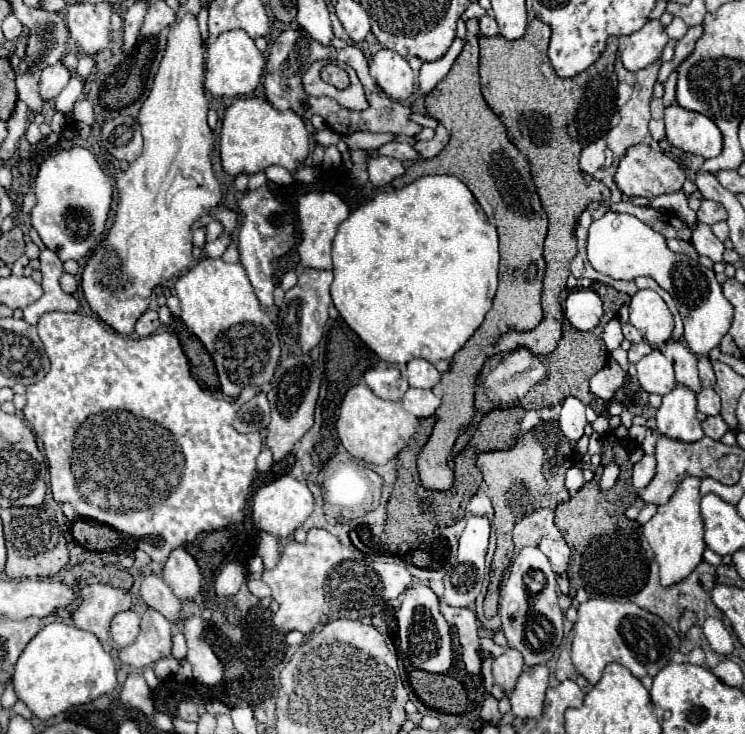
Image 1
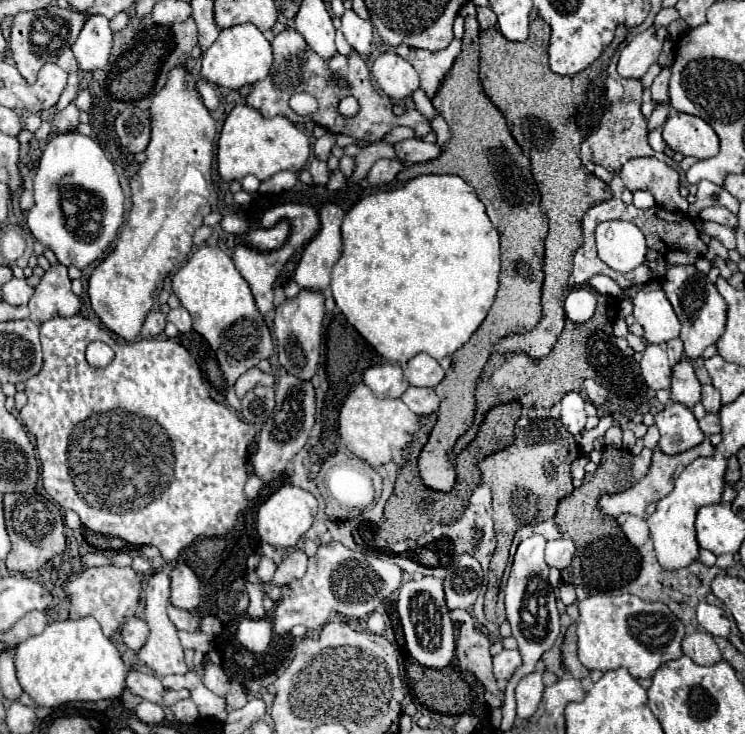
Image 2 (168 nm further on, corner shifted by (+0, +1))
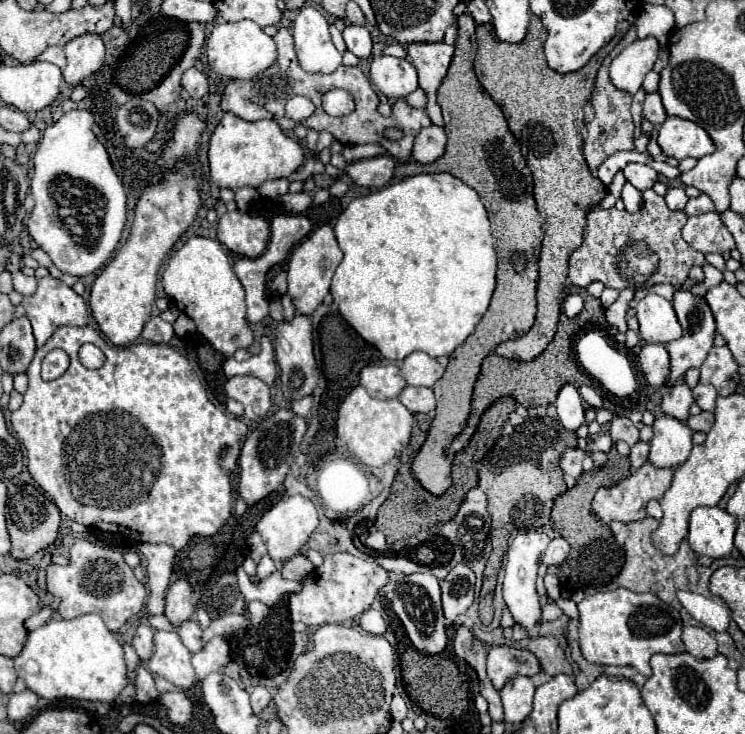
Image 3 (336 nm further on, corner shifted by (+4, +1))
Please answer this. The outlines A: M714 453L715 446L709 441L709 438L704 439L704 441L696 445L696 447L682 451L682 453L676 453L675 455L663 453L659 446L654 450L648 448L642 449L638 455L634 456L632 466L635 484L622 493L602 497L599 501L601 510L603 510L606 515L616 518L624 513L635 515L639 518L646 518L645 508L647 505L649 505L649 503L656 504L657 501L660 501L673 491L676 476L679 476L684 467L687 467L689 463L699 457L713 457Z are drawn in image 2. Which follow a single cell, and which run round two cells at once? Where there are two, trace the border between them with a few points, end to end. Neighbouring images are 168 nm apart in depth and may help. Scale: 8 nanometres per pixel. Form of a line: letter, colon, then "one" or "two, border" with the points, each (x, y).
A: two, border (654, 450), (648, 470), (635, 483)

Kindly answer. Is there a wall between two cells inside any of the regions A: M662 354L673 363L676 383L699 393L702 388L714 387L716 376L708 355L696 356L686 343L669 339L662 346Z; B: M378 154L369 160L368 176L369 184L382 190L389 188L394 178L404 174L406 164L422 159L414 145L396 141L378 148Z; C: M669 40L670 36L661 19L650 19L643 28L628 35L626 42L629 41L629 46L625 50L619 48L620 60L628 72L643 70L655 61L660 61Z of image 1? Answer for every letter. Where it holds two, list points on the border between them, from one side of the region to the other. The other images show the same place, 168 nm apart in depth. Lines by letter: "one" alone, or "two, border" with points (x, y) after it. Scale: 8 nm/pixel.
A: two, border (698, 357), (697, 374), (702, 387)
B: two, border (379, 155), (396, 157), (405, 164)
C: one

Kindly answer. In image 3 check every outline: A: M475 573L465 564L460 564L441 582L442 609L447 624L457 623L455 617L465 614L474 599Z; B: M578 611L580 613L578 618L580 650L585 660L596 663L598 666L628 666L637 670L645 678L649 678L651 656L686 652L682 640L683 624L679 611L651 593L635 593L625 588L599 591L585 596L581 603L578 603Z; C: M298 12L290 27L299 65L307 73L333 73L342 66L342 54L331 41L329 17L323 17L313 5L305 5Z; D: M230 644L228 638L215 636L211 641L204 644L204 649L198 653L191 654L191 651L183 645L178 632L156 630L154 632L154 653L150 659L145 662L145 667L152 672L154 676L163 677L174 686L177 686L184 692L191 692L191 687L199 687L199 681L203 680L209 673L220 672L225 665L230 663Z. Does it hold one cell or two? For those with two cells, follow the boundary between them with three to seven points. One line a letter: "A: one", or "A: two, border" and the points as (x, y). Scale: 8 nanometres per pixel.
A: one
B: one
C: one
D: two, border (192, 654), (191, 664), (198, 681)

